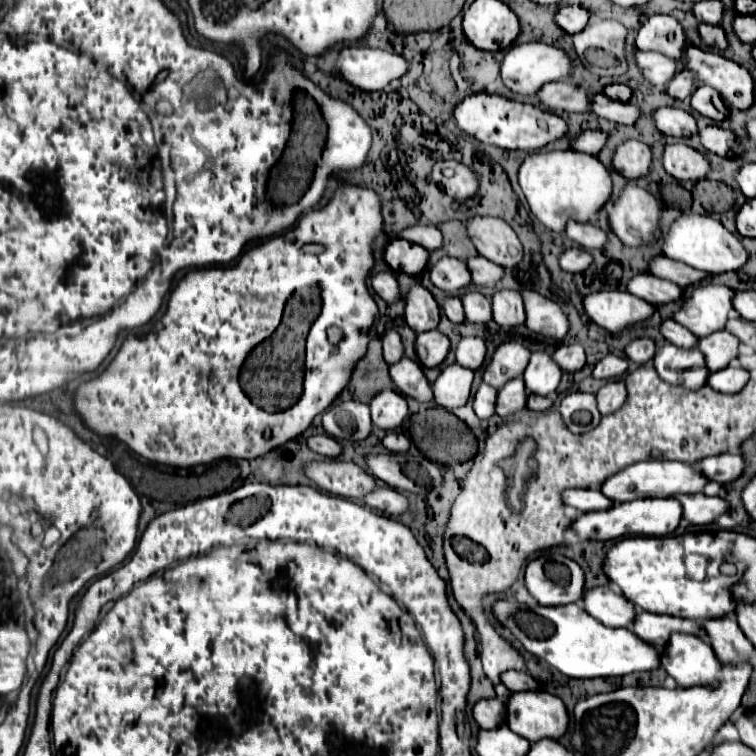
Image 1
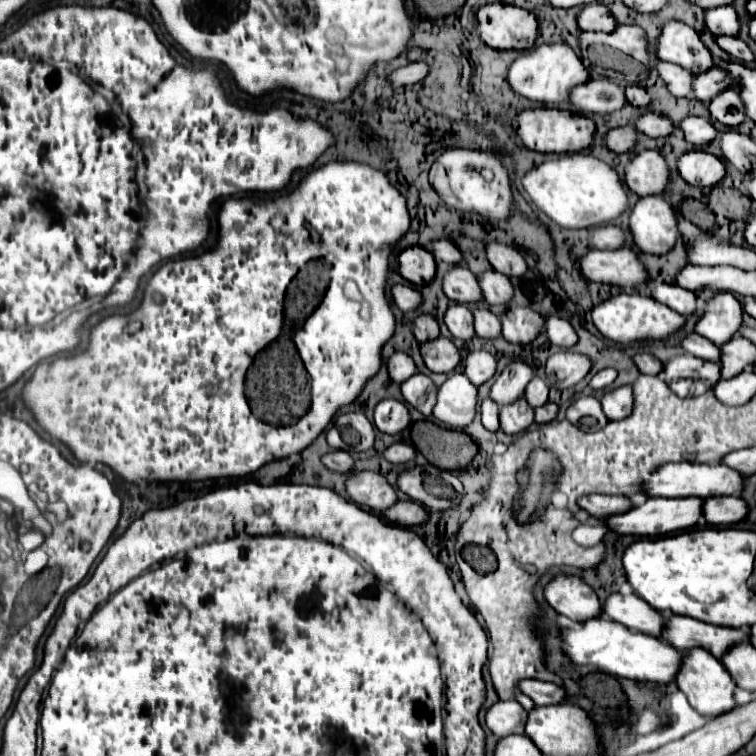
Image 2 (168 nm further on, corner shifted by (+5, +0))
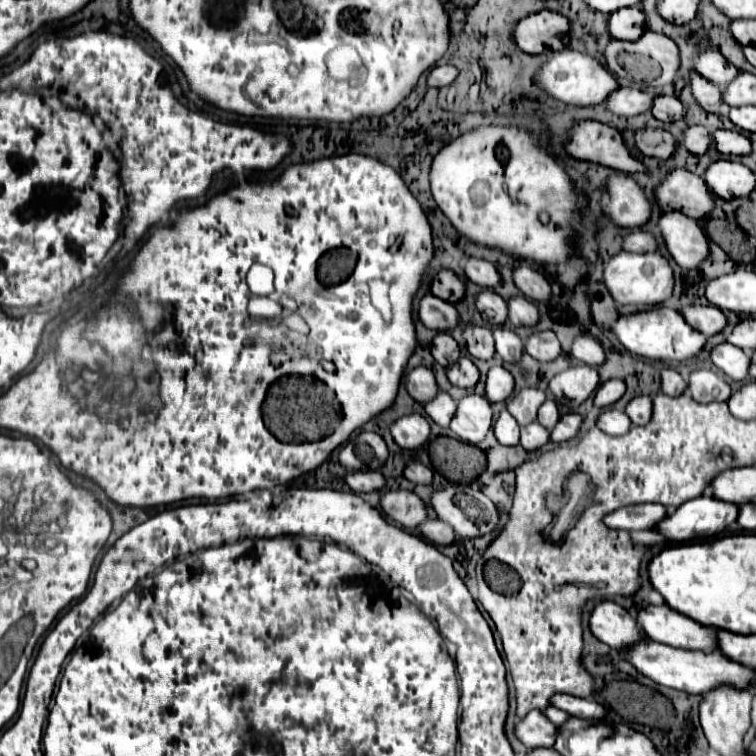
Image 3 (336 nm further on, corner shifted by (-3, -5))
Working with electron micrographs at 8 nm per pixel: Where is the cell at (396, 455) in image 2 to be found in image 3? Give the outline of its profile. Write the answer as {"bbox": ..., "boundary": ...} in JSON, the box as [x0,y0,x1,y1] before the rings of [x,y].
{"bbox":[404,459,432,485],"boundary":[[[412,459],[406,467],[404,467],[404,477],[412,483],[424,483],[430,485],[432,483],[432,469],[428,465],[424,465],[420,459]]]}

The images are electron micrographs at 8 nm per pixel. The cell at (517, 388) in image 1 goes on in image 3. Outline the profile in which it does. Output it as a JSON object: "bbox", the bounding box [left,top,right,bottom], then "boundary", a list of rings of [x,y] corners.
{"bbox":[520,421,550,451],"boundary":[[[532,421],[530,425],[520,427],[520,445],[526,451],[540,449],[544,443],[548,443],[548,439],[550,439],[550,431],[542,427],[538,421]]]}

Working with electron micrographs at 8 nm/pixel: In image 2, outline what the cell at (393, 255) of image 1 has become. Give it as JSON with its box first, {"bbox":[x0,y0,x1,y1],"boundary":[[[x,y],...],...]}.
{"bbox":[398,246,436,286],"boundary":[[[412,246],[412,248],[406,248],[404,252],[400,252],[398,266],[400,266],[400,274],[414,286],[430,284],[436,274],[434,256],[420,246]]]}

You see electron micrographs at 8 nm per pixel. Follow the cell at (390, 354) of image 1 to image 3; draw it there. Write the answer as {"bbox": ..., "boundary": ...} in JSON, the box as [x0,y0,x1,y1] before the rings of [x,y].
{"bbox":[406,365,438,403],"boundary":[[[424,365],[414,367],[406,377],[406,389],[408,389],[410,397],[416,399],[418,403],[424,403],[430,397],[434,397],[438,387],[436,387],[436,379],[434,379],[432,369],[428,369]]]}

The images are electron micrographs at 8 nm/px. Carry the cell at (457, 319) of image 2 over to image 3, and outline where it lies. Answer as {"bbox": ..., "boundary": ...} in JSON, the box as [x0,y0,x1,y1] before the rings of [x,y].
{"bbox":[464,325,494,361],"boundary":[[[466,325],[464,327],[464,341],[466,341],[466,349],[476,359],[486,361],[494,355],[494,339],[492,339],[492,331],[488,327]]]}

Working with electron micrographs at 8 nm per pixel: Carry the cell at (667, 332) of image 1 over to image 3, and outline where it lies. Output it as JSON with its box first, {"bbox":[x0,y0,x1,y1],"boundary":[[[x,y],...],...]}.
{"bbox":[710,343,750,381],"boundary":[[[720,343],[720,345],[716,345],[716,347],[710,351],[710,359],[712,359],[712,363],[714,363],[718,369],[722,369],[722,371],[724,371],[730,379],[734,379],[734,381],[744,381],[744,379],[748,377],[750,357],[748,357],[742,349],[734,347],[734,345],[730,345],[730,343]]]}

